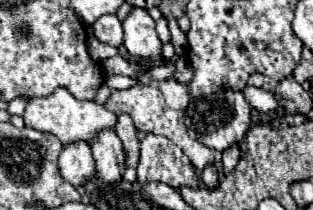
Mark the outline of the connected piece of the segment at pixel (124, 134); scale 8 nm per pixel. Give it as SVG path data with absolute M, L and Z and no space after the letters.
M120 114L118 120L116 120L116 126L114 126L114 132L118 134L118 138L122 140L124 144L124 152L126 152L126 164L128 166L136 166L138 164L138 148L140 148L140 142L138 142L138 136L136 136L136 128L132 124L132 118L128 114Z

